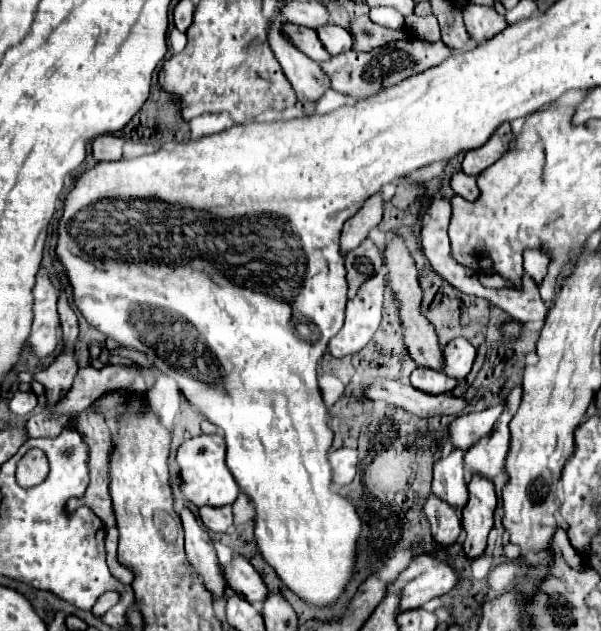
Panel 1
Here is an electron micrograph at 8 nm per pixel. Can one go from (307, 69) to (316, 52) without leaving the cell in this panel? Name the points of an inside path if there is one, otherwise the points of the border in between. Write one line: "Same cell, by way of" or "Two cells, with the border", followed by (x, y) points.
Two cells, with the border (283, 21), (283, 24), (280, 26), (280, 34), (284, 34), (284, 38), (300, 52), (303, 52), (303, 55), (308, 56), (314, 62), (320, 63)

